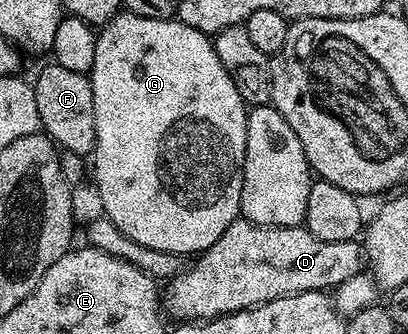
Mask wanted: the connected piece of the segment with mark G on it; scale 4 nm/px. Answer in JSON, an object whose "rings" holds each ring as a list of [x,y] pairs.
{"rings":[[[128,16],[121,26],[109,24],[96,35],[94,48],[94,68],[90,75],[94,88],[94,128],[96,129],[96,190],[100,193],[100,206],[103,217],[110,219],[130,240],[142,244],[146,248],[154,248],[158,252],[170,252],[181,256],[198,256],[214,240],[230,228],[230,224],[240,217],[240,197],[242,196],[242,172],[246,156],[246,120],[248,110],[242,96],[238,96],[238,88],[234,88],[234,80],[230,80],[230,72],[222,68],[222,60],[218,60],[213,39],[209,35],[198,32],[179,20],[147,18],[146,16]]]}

